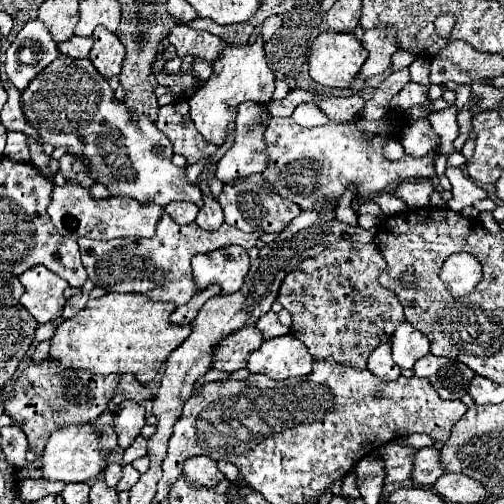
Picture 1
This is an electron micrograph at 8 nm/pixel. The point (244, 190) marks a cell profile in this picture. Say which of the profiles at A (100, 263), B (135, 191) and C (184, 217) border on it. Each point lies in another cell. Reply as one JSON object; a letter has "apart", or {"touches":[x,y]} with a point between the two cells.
{"A":{"touches":[241,228]},"B":"apart","C":"apart"}

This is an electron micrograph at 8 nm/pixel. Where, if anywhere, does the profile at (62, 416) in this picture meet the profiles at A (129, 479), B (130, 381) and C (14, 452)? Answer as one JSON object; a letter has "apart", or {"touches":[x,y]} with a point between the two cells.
{"A":"apart","B":{"touches":[115,393]},"C":{"touches":[25,435]}}

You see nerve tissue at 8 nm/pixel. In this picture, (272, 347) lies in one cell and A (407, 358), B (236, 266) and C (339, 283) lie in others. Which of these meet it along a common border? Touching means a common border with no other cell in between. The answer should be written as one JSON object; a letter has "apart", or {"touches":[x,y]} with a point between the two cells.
{"A":"apart","B":"apart","C":{"touches":[304,345]}}

